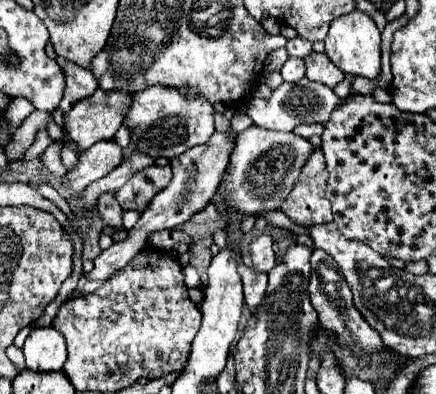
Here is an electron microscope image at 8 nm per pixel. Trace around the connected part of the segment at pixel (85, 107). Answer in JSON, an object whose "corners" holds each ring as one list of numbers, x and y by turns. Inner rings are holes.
{"corners":[[97,89,91,97,85,97,81,101,77,101,73,105,73,109,65,115,65,127,69,131,69,137,73,143,77,143,77,147,81,151,89,149,91,145,95,145,97,141,107,141,107,139,113,139,117,129,121,127,123,123,123,117,127,115,129,111,129,103,133,101,131,95,123,95,121,91,103,91,103,89]]}

